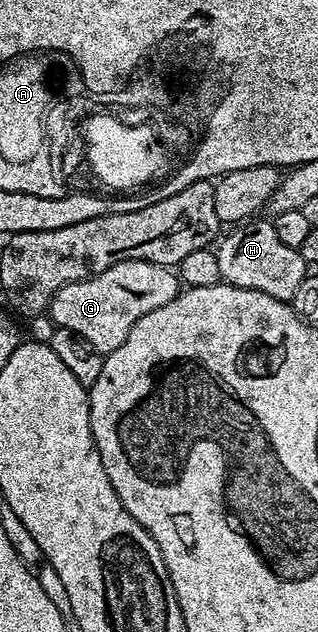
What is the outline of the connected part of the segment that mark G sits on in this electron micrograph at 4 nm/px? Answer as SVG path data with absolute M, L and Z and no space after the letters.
M128 260L111 266L111 270L103 270L103 274L60 288L51 298L47 315L57 328L66 328L79 334L79 338L87 338L97 352L108 354L123 346L127 334L131 334L131 326L135 326L143 314L167 306L178 291L179 277L172 267L146 260Z

